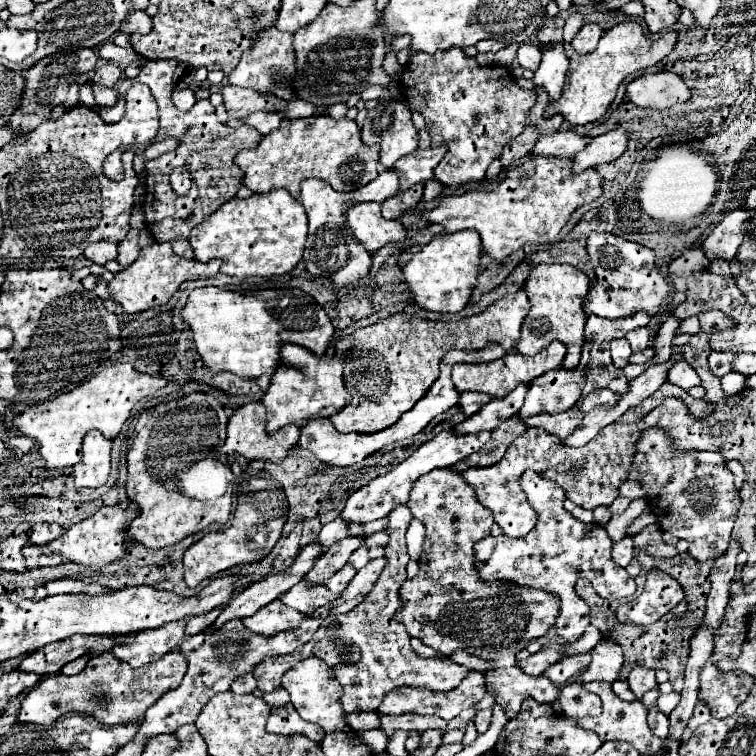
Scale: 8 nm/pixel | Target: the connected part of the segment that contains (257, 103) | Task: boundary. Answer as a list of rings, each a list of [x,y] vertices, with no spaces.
[[[225,85],[221,89],[225,109],[235,119],[245,119],[255,111],[285,111],[287,103],[273,95],[263,95],[255,89]]]

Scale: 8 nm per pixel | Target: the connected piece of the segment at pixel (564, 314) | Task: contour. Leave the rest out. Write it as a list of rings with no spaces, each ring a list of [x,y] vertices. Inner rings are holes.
[[[539,265],[533,267],[533,271],[527,277],[525,293],[529,297],[531,309],[523,321],[523,331],[517,343],[517,351],[521,355],[535,355],[541,349],[545,349],[551,341],[561,341],[567,347],[567,357],[563,367],[575,369],[581,359],[581,349],[585,343],[583,327],[585,327],[585,313],[583,313],[583,301],[589,291],[589,277],[573,267],[573,265]]]

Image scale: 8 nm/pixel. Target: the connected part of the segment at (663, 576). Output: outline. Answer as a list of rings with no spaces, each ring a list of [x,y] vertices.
[[[649,572],[643,593],[615,611],[617,623],[649,625],[683,601],[683,587],[667,573]]]

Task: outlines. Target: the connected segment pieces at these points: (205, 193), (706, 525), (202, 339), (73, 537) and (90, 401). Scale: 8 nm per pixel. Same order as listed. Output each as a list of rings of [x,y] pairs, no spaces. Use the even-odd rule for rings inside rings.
[[[147,61],[145,69],[141,69],[141,73],[135,79],[125,78],[116,86],[116,89],[119,94],[125,94],[132,84],[147,83],[159,105],[159,117],[161,117],[161,129],[153,141],[161,141],[169,137],[179,141],[179,147],[175,149],[175,153],[165,153],[159,159],[147,161],[147,176],[151,176],[146,176],[147,197],[145,197],[143,211],[145,211],[147,227],[153,233],[157,243],[169,243],[175,255],[183,259],[193,259],[193,249],[189,245],[191,229],[197,227],[207,215],[215,213],[217,207],[221,207],[223,203],[235,197],[243,181],[243,175],[241,175],[243,171],[235,167],[233,159],[239,151],[257,147],[261,141],[261,135],[247,125],[241,125],[239,129],[223,125],[217,119],[209,99],[197,101],[189,111],[179,111],[171,101],[176,67],[175,61]],[[175,167],[187,167],[193,179],[191,191],[183,197],[175,195],[169,185],[169,173]]]
[[[653,427],[643,431],[637,443],[637,455],[633,459],[629,479],[643,483],[647,503],[657,515],[657,525],[677,539],[685,539],[691,545],[691,557],[695,557],[699,563],[709,559],[715,561],[727,551],[741,497],[721,453],[679,453],[671,447],[671,437],[663,429]]]
[[[203,287],[189,293],[181,317],[189,323],[199,355],[213,371],[229,371],[241,379],[273,375],[281,365],[281,345],[293,343],[317,357],[327,351],[333,339],[333,323],[325,309],[301,289],[263,289],[249,295]]]
[[[103,507],[99,509],[95,515],[91,515],[89,519],[69,527],[61,537],[57,537],[55,541],[51,541],[47,545],[47,549],[55,555],[61,555],[65,561],[71,563],[81,563],[81,565],[93,565],[93,567],[103,567],[109,565],[113,561],[123,559],[125,555],[125,533],[131,525],[131,521],[137,517],[137,509],[127,507]]]
[[[117,363],[55,399],[27,407],[25,413],[15,417],[15,427],[37,441],[39,455],[45,459],[47,469],[73,467],[81,459],[81,441],[91,429],[99,429],[107,439],[115,439],[135,403],[165,385],[167,379],[163,377],[139,373],[131,363]]]

